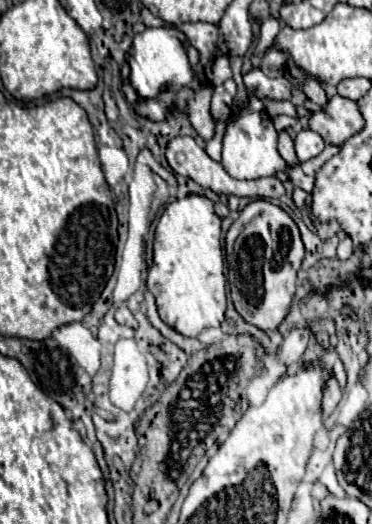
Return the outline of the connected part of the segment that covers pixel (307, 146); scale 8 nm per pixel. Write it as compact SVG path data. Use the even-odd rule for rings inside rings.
M302 129L294 139L294 149L296 149L298 161L308 161L308 159L322 153L324 141L322 141L322 137L318 133L314 133L310 129Z

